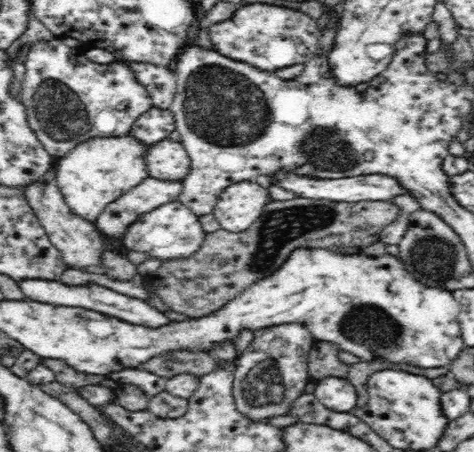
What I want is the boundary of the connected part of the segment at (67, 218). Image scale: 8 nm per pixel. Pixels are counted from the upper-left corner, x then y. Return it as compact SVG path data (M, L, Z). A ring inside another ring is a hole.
M37 180L23 188L24 196L32 207L38 223L47 232L51 243L61 252L63 262L69 268L101 271L101 255L105 251L106 246L102 242L103 235L96 228L95 223L91 224L71 211L71 208L64 200L59 186L54 181L41 182Z

